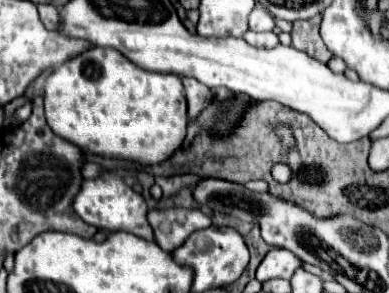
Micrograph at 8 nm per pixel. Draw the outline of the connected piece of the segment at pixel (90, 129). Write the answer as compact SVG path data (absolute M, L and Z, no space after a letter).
M93 47L53 69L45 85L45 117L55 135L61 135L69 143L75 143L81 151L133 161L143 167L159 165L167 161L177 149L181 149L189 125L181 79L171 73L145 71L111 47Z

